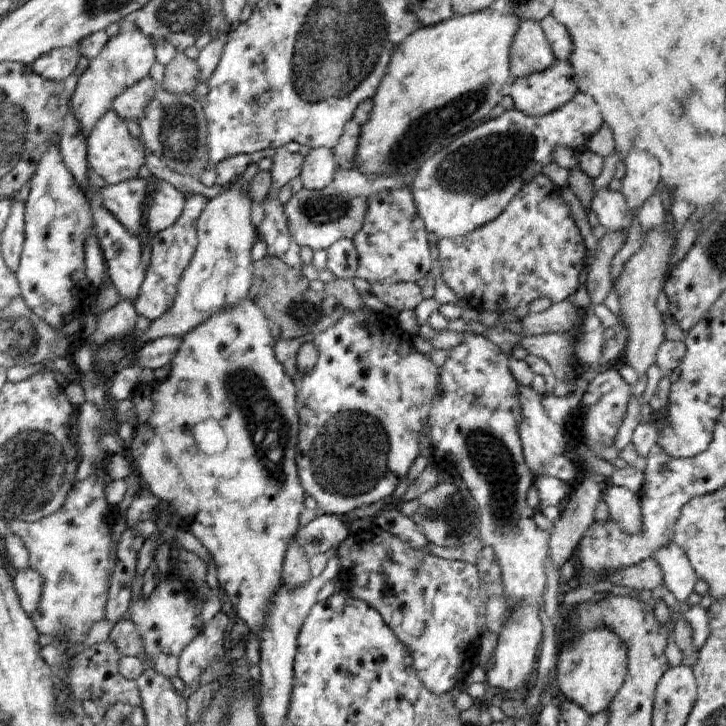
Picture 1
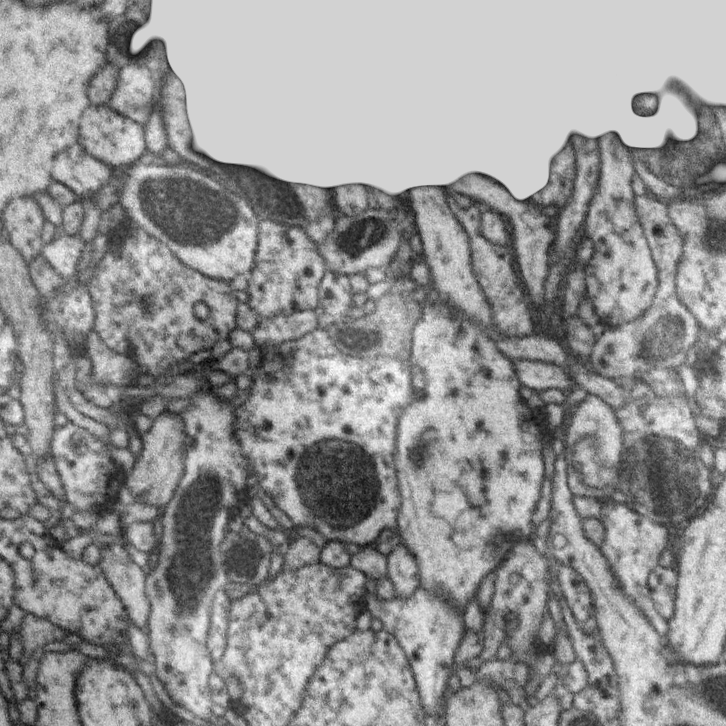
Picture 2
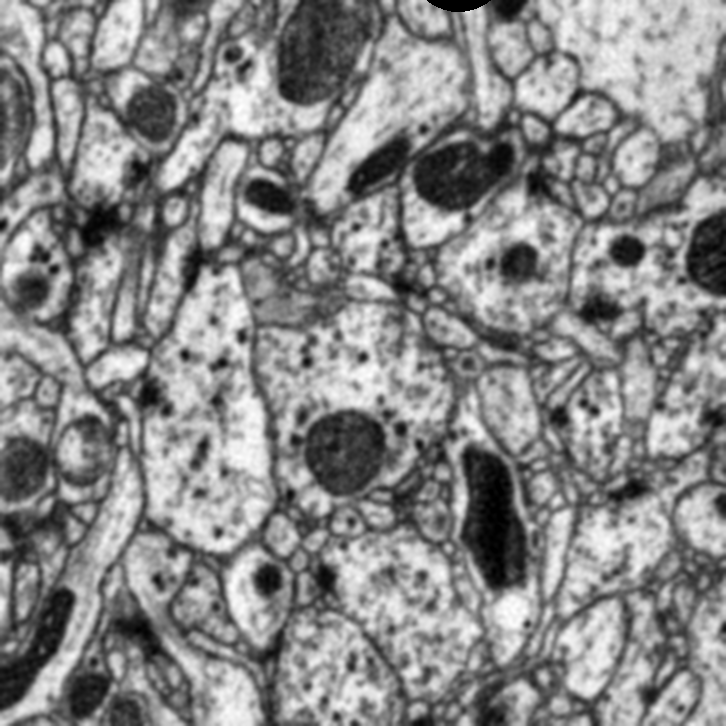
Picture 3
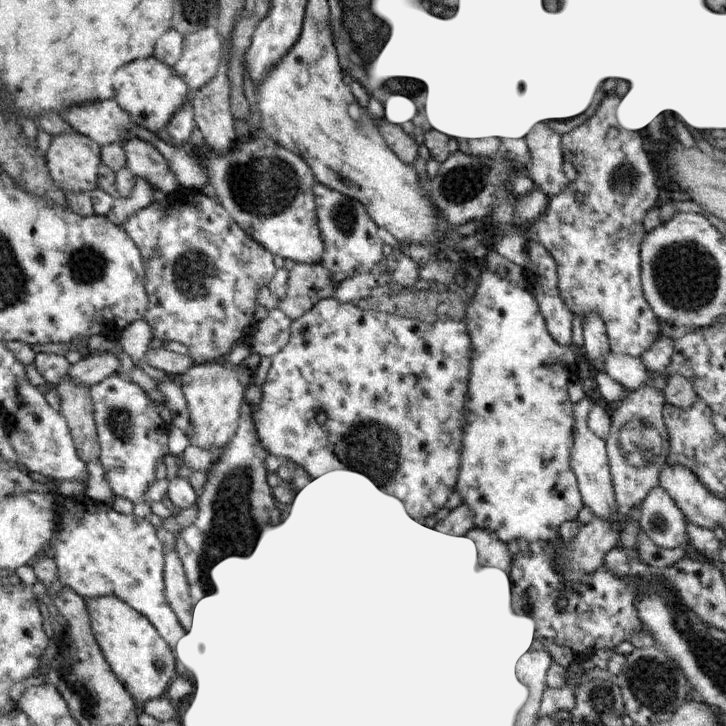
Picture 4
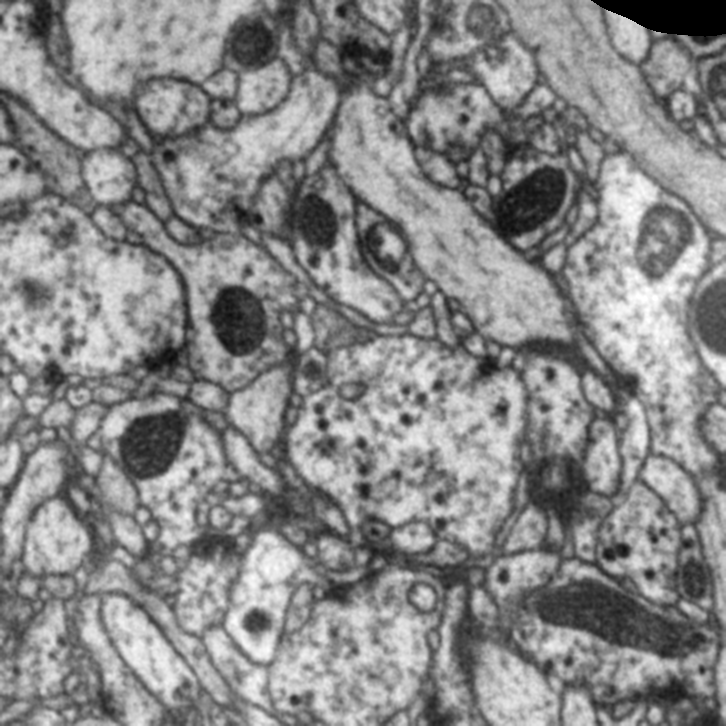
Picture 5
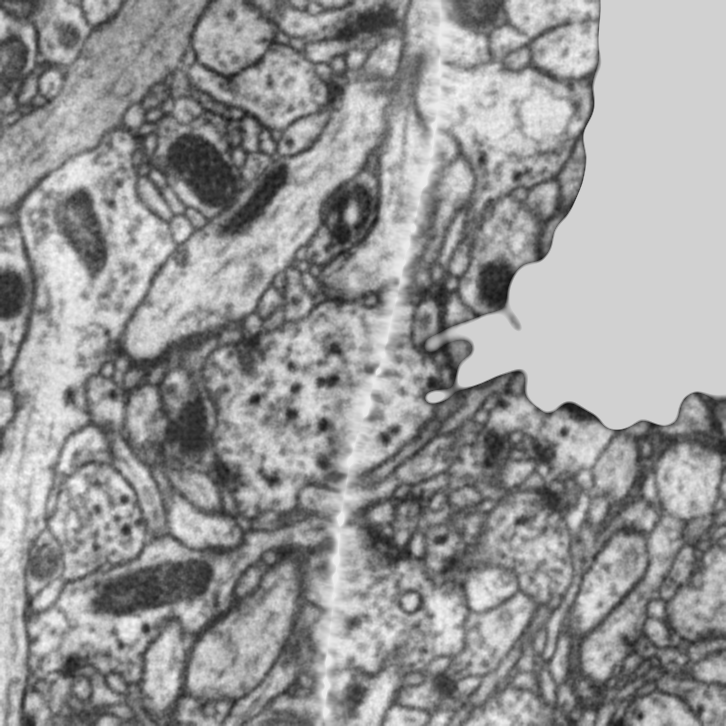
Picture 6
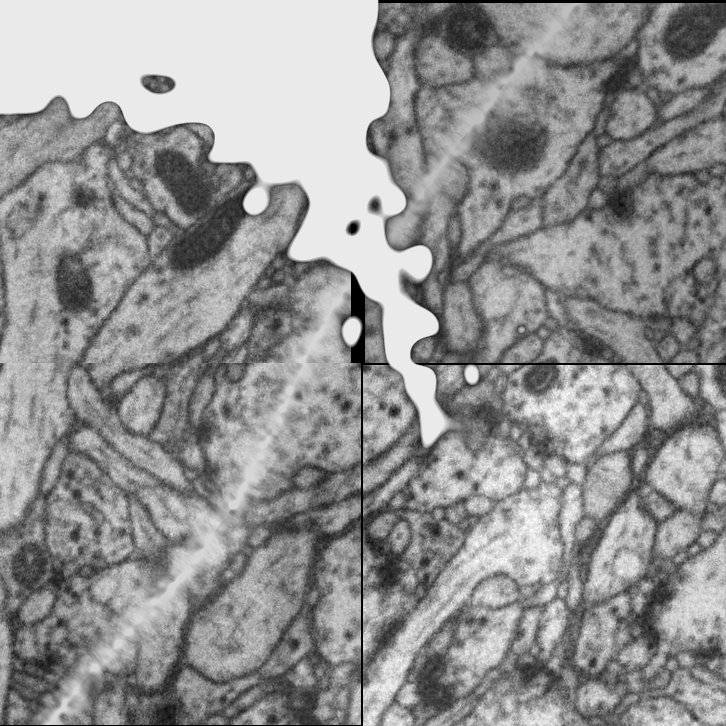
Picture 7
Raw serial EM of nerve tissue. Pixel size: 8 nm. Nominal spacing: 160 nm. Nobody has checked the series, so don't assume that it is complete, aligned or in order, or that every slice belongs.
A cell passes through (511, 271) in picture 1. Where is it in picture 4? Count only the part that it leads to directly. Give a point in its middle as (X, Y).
(201, 272)

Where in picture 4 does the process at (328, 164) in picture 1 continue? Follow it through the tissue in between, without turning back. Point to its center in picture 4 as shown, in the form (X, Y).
(401, 145)

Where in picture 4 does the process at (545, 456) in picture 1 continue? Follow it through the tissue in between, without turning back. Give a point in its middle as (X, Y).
(213, 396)

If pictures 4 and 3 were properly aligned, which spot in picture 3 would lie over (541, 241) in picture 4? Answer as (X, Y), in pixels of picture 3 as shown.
(167, 247)

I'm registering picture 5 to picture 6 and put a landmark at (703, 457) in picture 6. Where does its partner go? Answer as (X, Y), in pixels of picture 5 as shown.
(42, 507)

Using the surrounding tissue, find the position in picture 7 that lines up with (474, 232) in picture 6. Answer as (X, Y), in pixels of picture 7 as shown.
(479, 233)

